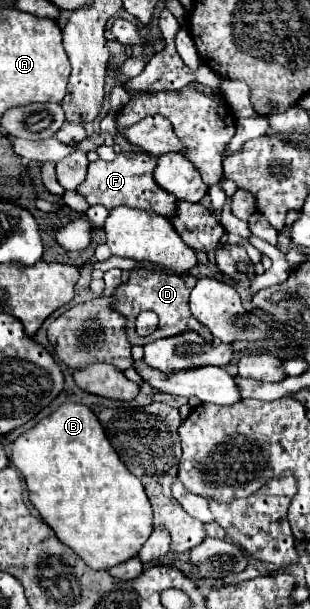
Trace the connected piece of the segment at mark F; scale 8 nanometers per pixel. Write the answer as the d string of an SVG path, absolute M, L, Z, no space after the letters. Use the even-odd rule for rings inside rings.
M136 151L134 157L126 157L124 153L120 153L114 161L92 161L88 165L88 175L86 181L78 187L78 193L82 197L86 197L86 201L90 205L104 205L108 211L112 211L118 205L128 205L128 207L136 207L136 209L146 209L146 211L154 211L160 213L164 217L174 217L174 213L178 213L176 205L178 199L166 191L162 191L156 181L154 181L154 169L156 169L156 157L148 155L144 151Z

